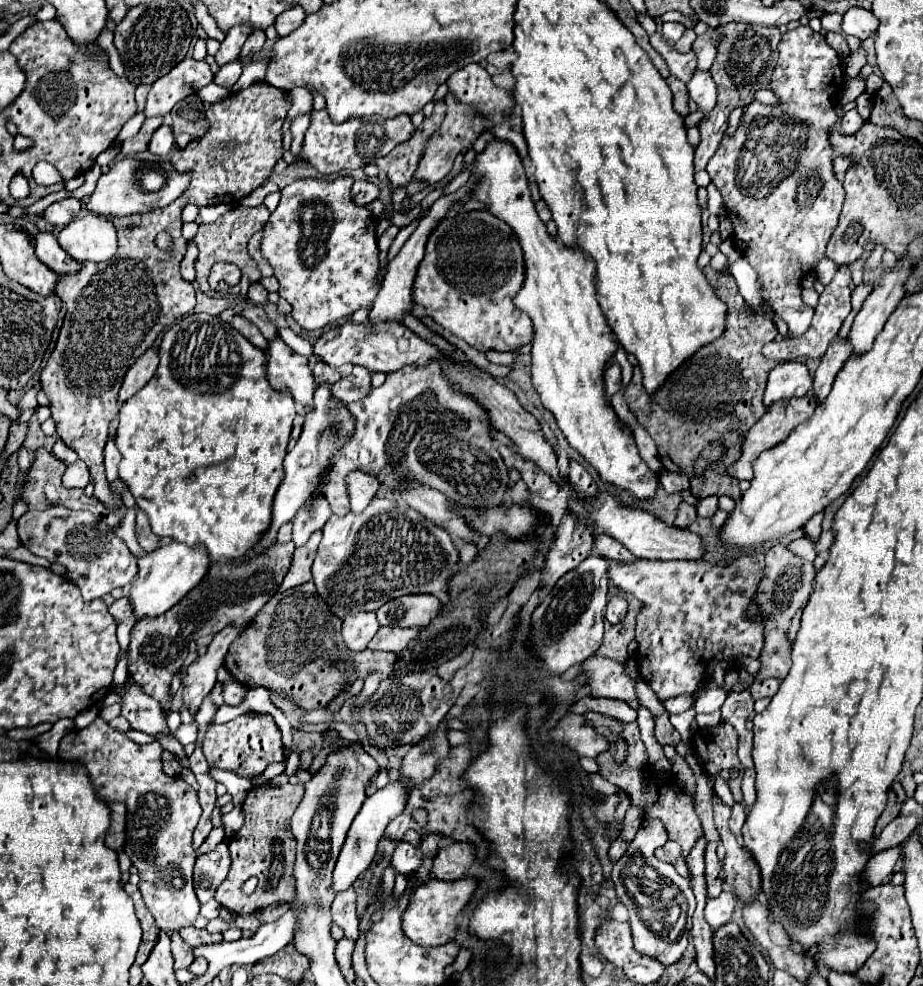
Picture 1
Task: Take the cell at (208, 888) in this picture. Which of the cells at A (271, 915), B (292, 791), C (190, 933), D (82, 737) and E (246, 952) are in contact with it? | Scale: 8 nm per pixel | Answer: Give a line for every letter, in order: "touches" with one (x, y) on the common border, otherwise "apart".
A: apart
B: touches (228, 870)
C: apart
D: touches (192, 881)
E: apart

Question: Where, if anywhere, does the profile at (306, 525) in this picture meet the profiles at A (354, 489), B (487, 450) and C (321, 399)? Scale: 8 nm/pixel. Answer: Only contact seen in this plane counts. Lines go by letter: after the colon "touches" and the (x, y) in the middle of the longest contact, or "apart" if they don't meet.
A: apart
B: touches (328, 503)
C: touches (298, 510)

